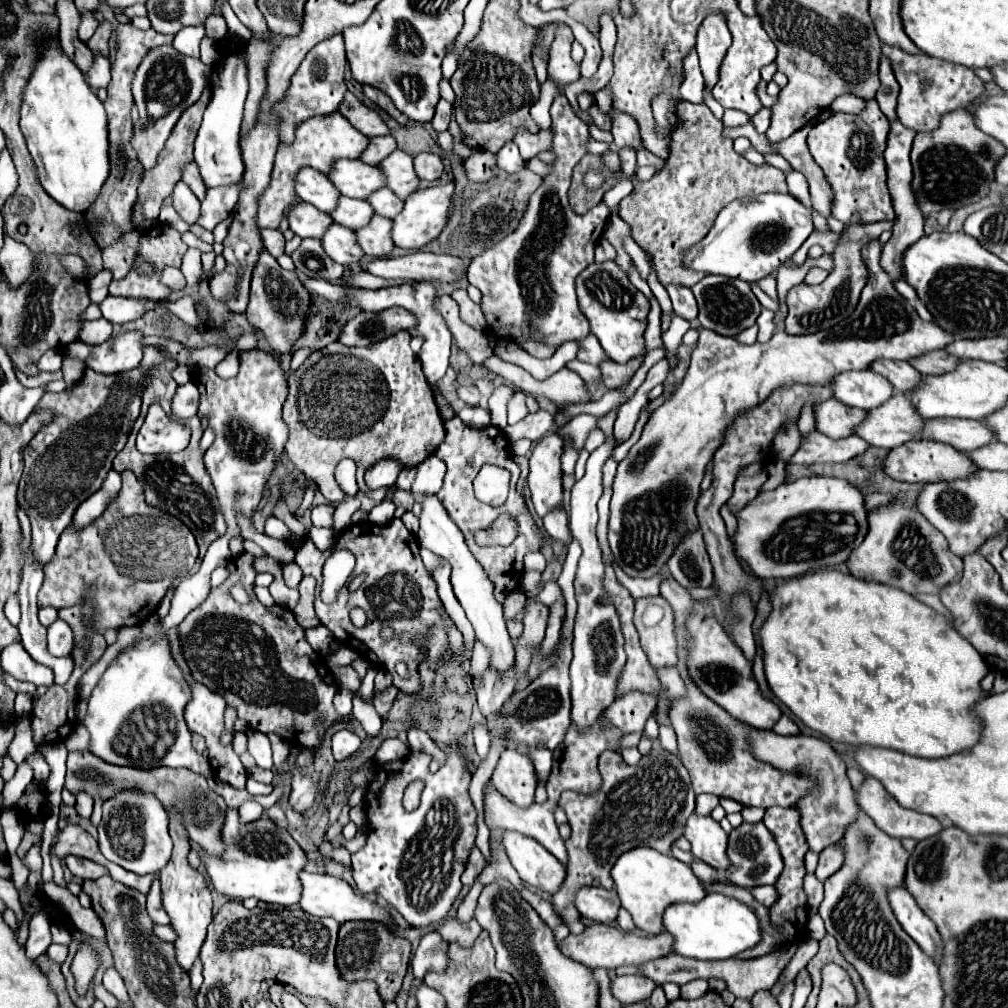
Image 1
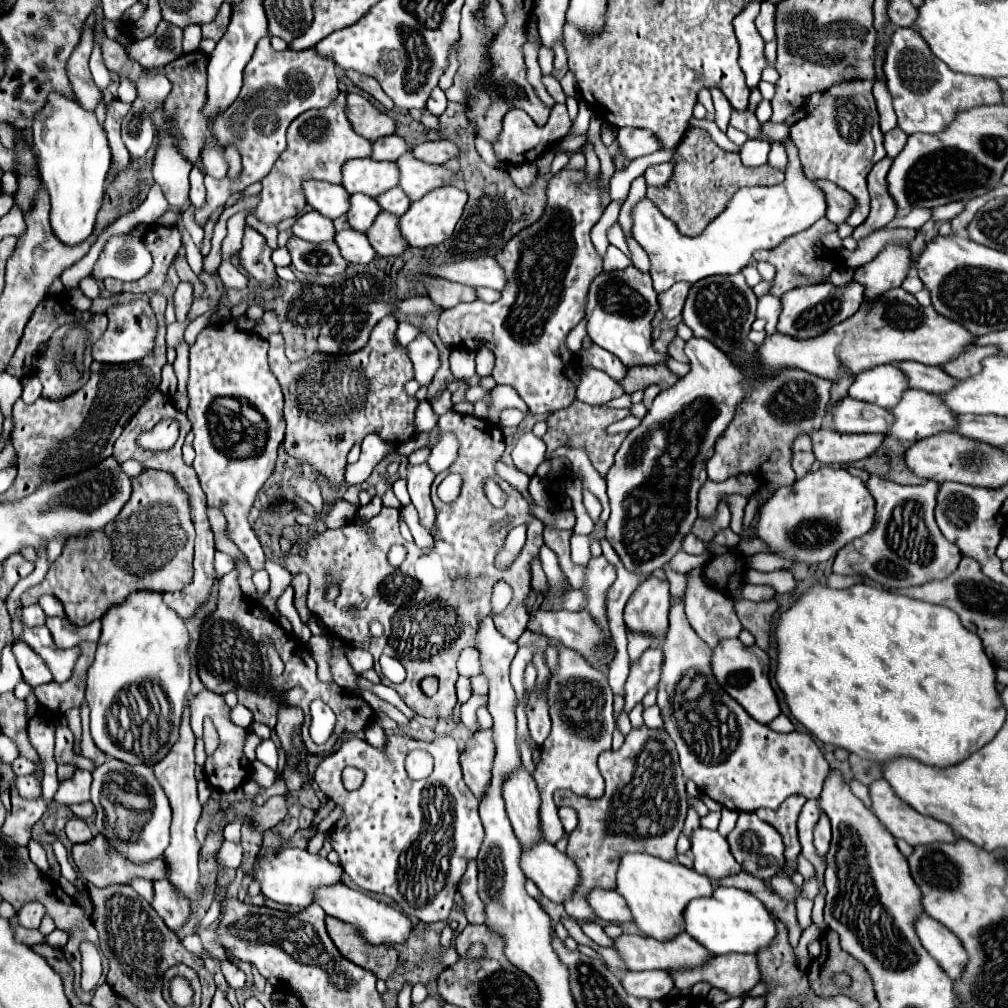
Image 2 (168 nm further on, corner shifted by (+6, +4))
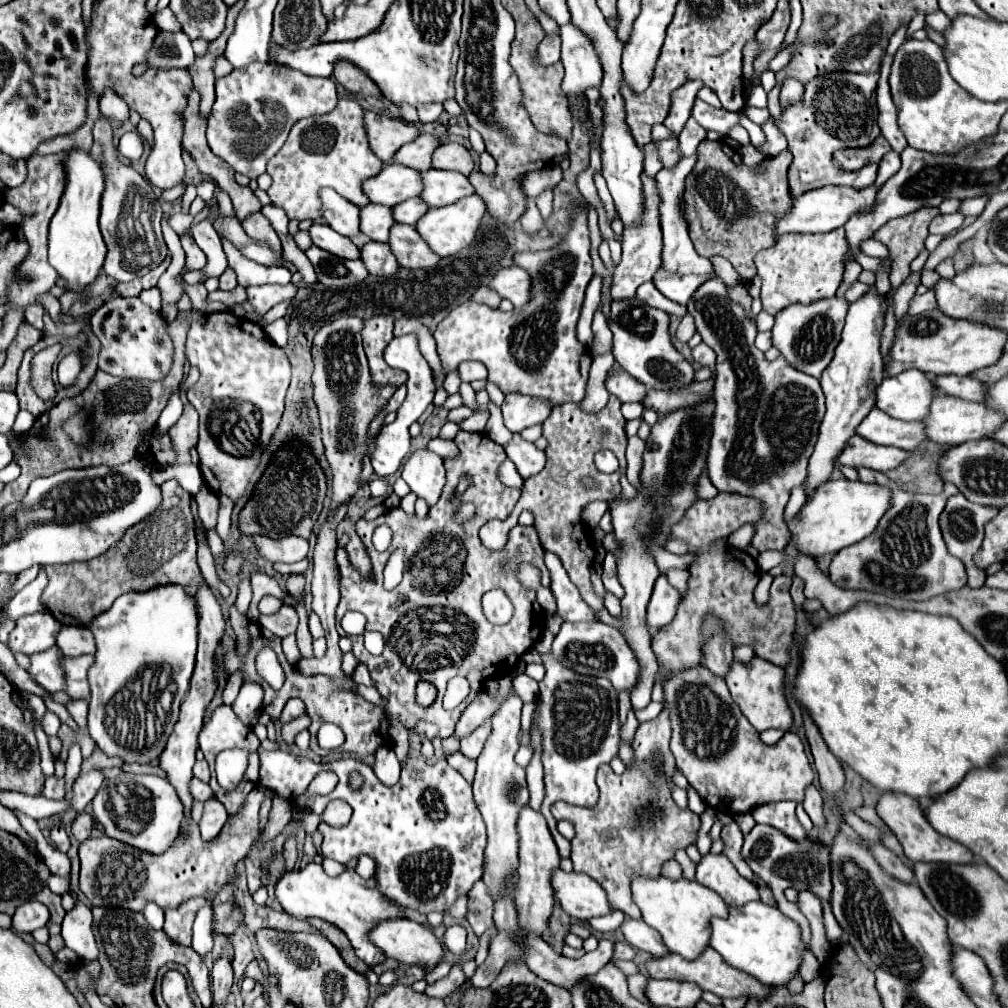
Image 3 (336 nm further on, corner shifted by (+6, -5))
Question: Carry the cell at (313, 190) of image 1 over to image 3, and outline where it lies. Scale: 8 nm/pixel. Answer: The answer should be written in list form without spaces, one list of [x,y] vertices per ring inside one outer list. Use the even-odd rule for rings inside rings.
[[[322,189],[320,197],[324,205],[324,219],[334,231],[346,237],[360,235],[360,209],[356,205],[352,205],[332,189]]]

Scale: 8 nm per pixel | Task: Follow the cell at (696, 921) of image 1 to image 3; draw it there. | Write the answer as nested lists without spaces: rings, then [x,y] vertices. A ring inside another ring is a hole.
[[[752,901],[744,907],[730,907],[728,919],[712,919],[710,945],[728,965],[770,987],[786,987],[790,979],[800,973],[802,953],[808,949],[802,941],[798,923],[786,917],[778,907],[770,907],[762,901]]]

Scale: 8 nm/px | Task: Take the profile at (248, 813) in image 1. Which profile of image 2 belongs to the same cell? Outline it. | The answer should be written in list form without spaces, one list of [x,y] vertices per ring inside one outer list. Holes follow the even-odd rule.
[[[224,840],[222,850],[220,850],[220,860],[226,868],[238,868],[242,862],[242,846],[236,842]]]

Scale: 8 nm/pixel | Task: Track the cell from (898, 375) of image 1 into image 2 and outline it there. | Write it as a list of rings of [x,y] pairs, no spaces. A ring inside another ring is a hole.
[[[898,362],[896,368],[900,368],[908,376],[910,388],[918,388],[930,394],[942,394],[948,392],[958,380],[942,372],[938,366],[926,366],[920,362]]]

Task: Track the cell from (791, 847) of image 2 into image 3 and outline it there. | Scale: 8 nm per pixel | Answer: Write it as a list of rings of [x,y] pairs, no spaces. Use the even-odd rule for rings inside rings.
[[[778,801],[776,805],[760,805],[760,809],[754,809],[752,815],[754,815],[756,823],[772,825],[772,827],[780,829],[782,833],[786,833],[788,837],[800,841],[806,837],[806,831],[800,825],[794,809],[796,809],[794,801]]]

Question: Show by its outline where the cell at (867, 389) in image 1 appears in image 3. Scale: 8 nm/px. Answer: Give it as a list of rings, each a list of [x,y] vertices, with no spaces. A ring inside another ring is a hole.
[[[908,369],[900,375],[886,377],[882,385],[878,387],[878,403],[876,407],[886,411],[894,419],[902,421],[922,421],[928,415],[928,403],[932,403],[932,397],[936,397],[938,389],[932,385],[932,377],[920,369]]]

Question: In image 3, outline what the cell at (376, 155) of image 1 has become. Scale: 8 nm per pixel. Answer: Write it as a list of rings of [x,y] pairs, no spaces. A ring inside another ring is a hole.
[[[422,133],[416,141],[404,145],[394,157],[392,163],[402,163],[408,167],[414,167],[418,171],[424,169],[432,169],[432,153],[434,149],[440,145],[438,137],[430,135],[430,133]]]

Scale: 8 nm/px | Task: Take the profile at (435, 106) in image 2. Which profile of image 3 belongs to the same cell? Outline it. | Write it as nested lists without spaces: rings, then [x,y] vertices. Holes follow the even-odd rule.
[[[430,103],[430,105],[416,105],[416,111],[418,111],[418,117],[422,123],[428,123],[428,121],[434,121],[440,113],[442,113],[442,105],[440,103]]]

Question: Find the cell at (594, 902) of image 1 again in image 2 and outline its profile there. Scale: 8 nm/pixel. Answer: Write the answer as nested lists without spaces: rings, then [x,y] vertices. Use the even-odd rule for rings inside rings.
[[[594,888],[588,894],[588,904],[592,906],[592,910],[596,912],[596,916],[604,922],[616,922],[616,924],[624,924],[624,922],[632,922],[630,910],[624,902],[624,898],[616,892],[616,890],[602,890],[602,888]]]

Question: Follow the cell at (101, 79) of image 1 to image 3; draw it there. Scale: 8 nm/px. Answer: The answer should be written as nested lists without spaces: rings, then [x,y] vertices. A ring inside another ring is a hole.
[[[106,91],[100,99],[100,111],[106,119],[116,119],[116,121],[126,121],[130,117],[130,109],[128,105],[114,93],[114,91]]]

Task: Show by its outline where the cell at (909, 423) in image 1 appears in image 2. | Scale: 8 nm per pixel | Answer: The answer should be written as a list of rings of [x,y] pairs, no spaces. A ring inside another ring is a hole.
[[[906,390],[896,408],[890,408],[894,422],[886,436],[896,440],[922,440],[956,426],[956,414],[950,412],[934,394],[924,390]]]

